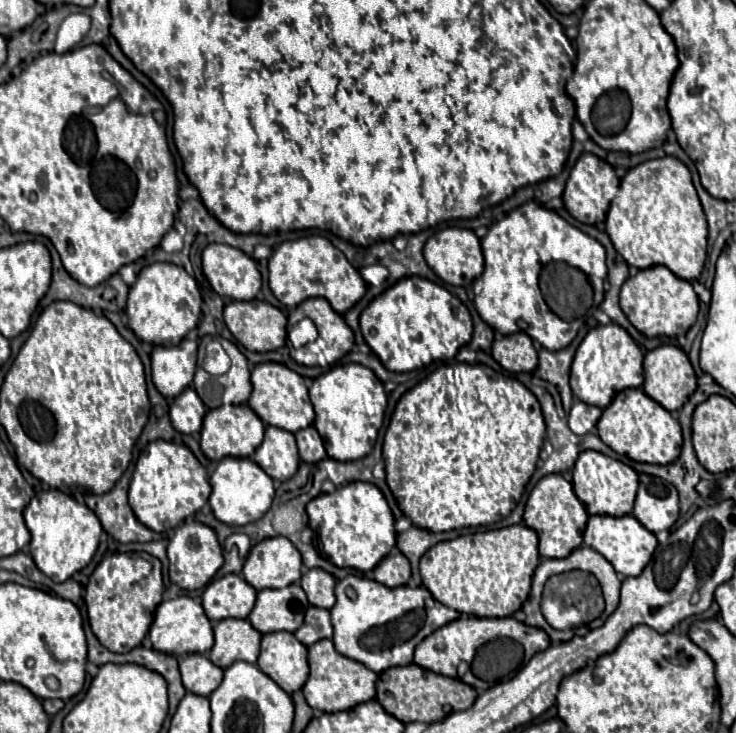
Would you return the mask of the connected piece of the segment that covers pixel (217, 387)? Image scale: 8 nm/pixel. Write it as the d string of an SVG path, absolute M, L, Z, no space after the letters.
M219 339L221 347L231 357L231 369L223 375L209 375L203 368L205 350L199 348L197 355L197 369L195 372L195 391L201 395L203 403L213 409L225 403L245 403L251 395L251 381L249 381L249 361L237 349L235 343L227 339Z

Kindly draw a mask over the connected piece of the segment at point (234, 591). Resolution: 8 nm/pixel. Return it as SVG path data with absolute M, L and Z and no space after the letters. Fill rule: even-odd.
M229 573L213 579L203 591L203 609L211 621L227 617L247 619L255 605L257 589L249 585L241 575Z

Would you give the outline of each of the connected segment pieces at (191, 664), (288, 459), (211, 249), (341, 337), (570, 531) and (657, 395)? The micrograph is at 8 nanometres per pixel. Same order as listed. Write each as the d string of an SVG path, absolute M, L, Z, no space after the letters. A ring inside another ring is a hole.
M187 653L179 657L179 671L183 677L183 685L187 691L197 693L197 695L211 695L221 679L223 679L223 669L213 665L207 655L203 653Z
M269 425L265 429L263 443L257 447L257 451L251 455L251 459L271 479L277 479L277 481L291 479L299 467L295 435L285 429Z
M209 243L203 249L203 273L221 297L251 301L261 289L261 273L253 257L241 249Z
M313 297L313 299L305 299L303 303L299 303L299 305L289 313L289 327L297 325L303 317L309 317L309 319L315 323L315 327L317 327L317 331L319 331L319 337L317 337L313 343L307 343L307 345L303 345L303 347L299 347L299 349L291 349L291 357L293 357L297 363L309 365L309 367L313 367L313 365L331 367L335 361L339 361L345 353L351 351L353 341L355 341L351 327L345 323L343 315L339 315L337 311L333 311L331 305L329 305L323 297Z
M559 473L547 475L535 485L535 489L527 499L525 515L523 515L525 525L535 529L539 535L541 557L555 557L555 559L567 557L573 549L577 549L583 543L583 531L585 531L587 519L589 519L589 513L573 493L573 485L567 479L563 479Z
M661 345L661 347L653 349L653 351L649 351L644 356L643 371L643 391L651 399L661 403L667 411L679 411L685 405L685 401L693 395L693 391L697 387L697 377L695 377L695 371L693 371L685 351L675 347L675 345Z

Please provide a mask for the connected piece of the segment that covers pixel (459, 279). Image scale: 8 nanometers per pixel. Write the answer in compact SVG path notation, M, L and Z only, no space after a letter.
M447 227L437 231L433 237L427 239L425 243L425 261L429 267L445 281L451 285L461 285L467 287L471 285L483 271L483 253L479 245L479 237L471 229L459 229L459 227Z

